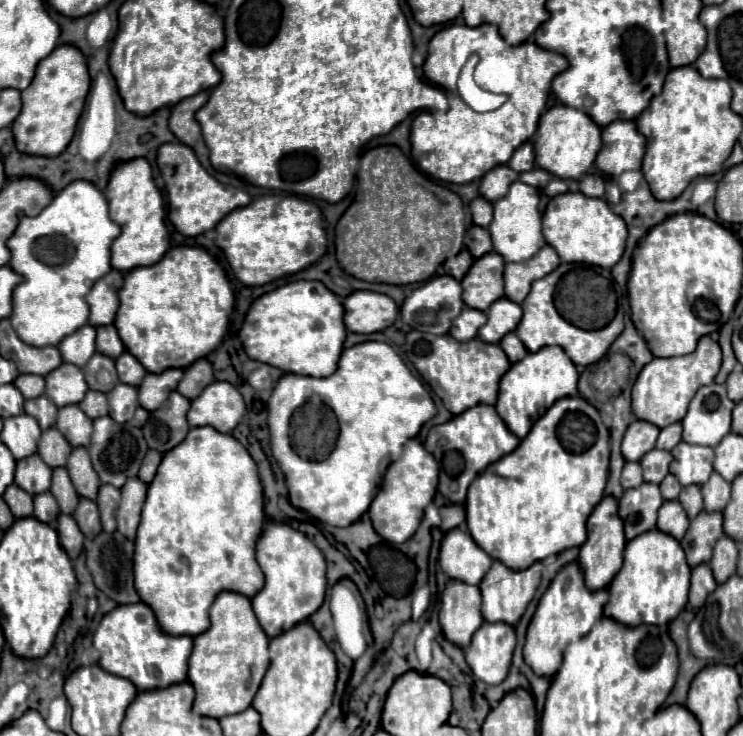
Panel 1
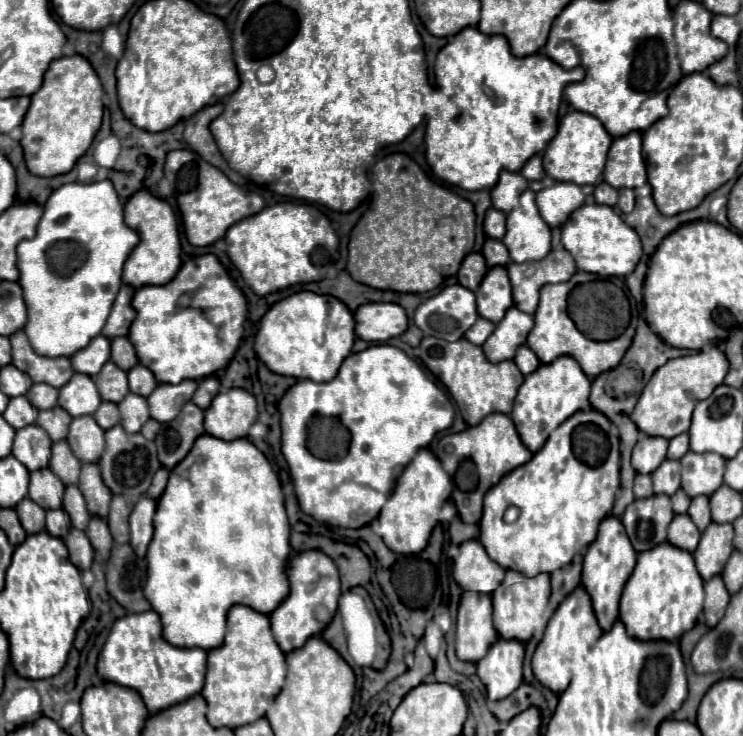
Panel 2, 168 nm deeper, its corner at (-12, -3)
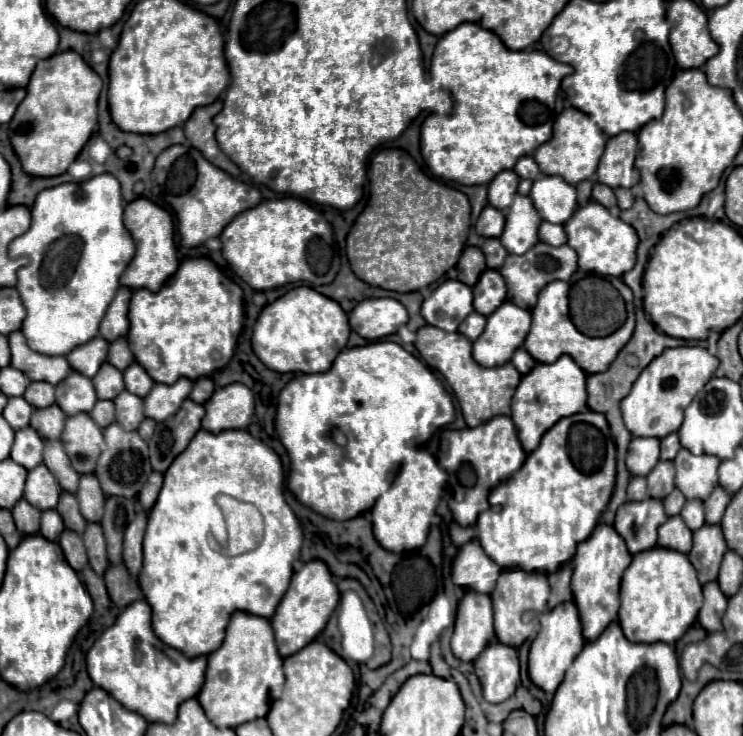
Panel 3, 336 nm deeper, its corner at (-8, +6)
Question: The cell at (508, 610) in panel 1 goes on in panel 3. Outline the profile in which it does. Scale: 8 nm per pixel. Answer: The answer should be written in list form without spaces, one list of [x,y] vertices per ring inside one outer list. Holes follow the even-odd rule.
[[[504,569],[498,577],[496,589],[490,593],[492,609],[494,609],[494,629],[496,629],[498,641],[504,641],[504,645],[520,647],[530,637],[534,627],[538,625],[536,617],[526,621],[526,613],[546,611],[548,595],[550,595],[550,587],[548,587],[548,579],[544,573],[540,573],[540,571],[524,573],[522,569],[510,569],[510,571]]]

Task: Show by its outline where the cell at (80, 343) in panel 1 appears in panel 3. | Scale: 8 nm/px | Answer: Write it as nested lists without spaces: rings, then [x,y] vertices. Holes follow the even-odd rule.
[[[98,335],[92,341],[72,349],[66,357],[74,371],[84,373],[86,377],[94,377],[100,365],[106,361],[106,355],[108,355],[108,341]]]

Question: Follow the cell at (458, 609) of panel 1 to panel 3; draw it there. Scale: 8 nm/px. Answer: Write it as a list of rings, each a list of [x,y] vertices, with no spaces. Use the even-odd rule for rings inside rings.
[[[466,591],[458,603],[458,615],[452,635],[452,653],[462,661],[474,661],[484,645],[494,639],[490,597]]]

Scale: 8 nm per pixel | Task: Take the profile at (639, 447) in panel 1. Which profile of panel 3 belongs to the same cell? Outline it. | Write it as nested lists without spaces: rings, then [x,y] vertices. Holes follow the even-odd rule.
[[[632,437],[632,445],[628,447],[628,455],[626,455],[626,465],[632,475],[648,475],[648,469],[652,469],[652,465],[656,465],[658,459],[660,459],[658,437]]]

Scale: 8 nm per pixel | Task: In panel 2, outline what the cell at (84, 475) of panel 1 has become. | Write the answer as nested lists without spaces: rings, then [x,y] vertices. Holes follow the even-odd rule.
[[[82,464],[82,474],[80,474],[78,486],[80,486],[80,492],[86,498],[88,512],[92,516],[106,520],[108,506],[110,506],[110,500],[112,500],[112,492],[104,486],[104,482],[100,478],[98,464]]]

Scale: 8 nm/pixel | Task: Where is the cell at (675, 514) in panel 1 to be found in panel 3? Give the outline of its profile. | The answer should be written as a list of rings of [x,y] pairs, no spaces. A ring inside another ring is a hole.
[[[680,515],[668,517],[668,521],[660,525],[658,545],[668,545],[668,549],[680,549],[680,553],[688,553],[692,547],[692,531],[686,527]]]

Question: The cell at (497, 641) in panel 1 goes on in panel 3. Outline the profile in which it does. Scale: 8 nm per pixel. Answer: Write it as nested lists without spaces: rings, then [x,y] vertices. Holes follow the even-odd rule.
[[[492,639],[488,647],[474,661],[476,675],[482,683],[486,701],[502,703],[506,701],[520,683],[518,651],[510,645]]]

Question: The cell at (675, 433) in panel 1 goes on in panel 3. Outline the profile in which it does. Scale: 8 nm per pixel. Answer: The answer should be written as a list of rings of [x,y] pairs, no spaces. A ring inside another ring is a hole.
[[[670,433],[662,439],[662,451],[660,451],[660,459],[674,459],[676,453],[680,451],[680,437],[678,433]]]

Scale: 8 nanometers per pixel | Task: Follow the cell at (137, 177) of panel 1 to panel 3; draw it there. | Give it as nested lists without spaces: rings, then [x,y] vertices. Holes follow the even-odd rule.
[[[138,197],[130,201],[124,209],[124,223],[128,225],[132,239],[136,243],[136,255],[128,263],[126,271],[120,277],[120,285],[128,285],[130,289],[160,289],[160,285],[179,267],[179,257],[174,241],[174,219],[167,209],[152,203],[146,197]]]

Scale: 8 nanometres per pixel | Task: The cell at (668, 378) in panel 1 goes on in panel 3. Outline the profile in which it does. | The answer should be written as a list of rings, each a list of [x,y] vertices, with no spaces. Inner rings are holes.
[[[676,347],[666,349],[660,357],[640,373],[634,381],[632,391],[620,403],[624,425],[634,437],[666,437],[678,431],[684,419],[686,407],[692,403],[694,395],[708,383],[718,367],[718,359],[710,355],[704,347]]]

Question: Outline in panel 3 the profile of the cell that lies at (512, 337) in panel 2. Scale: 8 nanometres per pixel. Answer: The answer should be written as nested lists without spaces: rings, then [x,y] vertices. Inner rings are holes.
[[[506,301],[504,305],[500,305],[500,309],[496,309],[496,313],[488,315],[484,333],[474,341],[474,359],[484,367],[504,365],[524,343],[528,329],[530,311]]]

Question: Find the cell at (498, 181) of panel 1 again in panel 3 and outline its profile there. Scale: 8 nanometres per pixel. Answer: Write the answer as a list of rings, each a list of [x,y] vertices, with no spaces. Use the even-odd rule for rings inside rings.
[[[500,171],[490,183],[488,183],[488,203],[500,211],[508,209],[508,205],[512,205],[512,197],[516,195],[520,177],[512,171]]]

